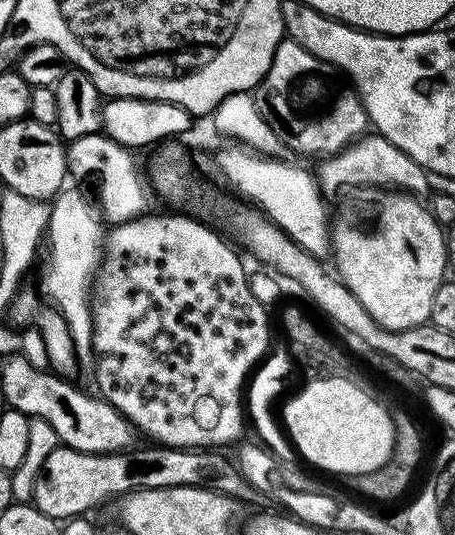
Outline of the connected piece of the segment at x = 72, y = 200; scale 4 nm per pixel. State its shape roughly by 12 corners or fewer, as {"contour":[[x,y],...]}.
{"contour":[[76,188],[51,203],[47,301],[91,355],[101,219]]}

